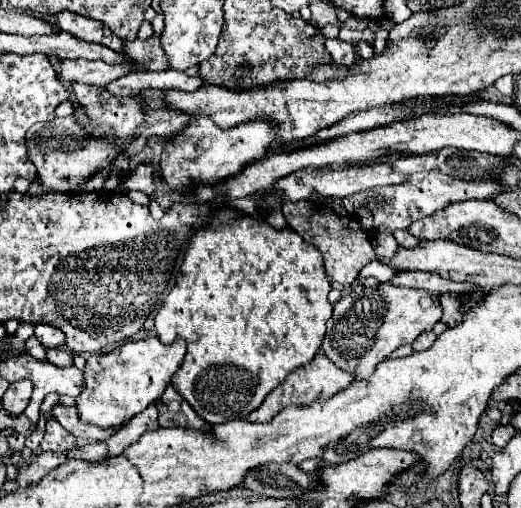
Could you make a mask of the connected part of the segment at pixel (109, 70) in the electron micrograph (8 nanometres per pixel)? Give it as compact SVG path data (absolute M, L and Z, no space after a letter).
M64 59L58 67L58 77L64 83L86 83L104 87L110 81L128 75L136 69L136 65L108 65L104 61L88 61L88 59Z

